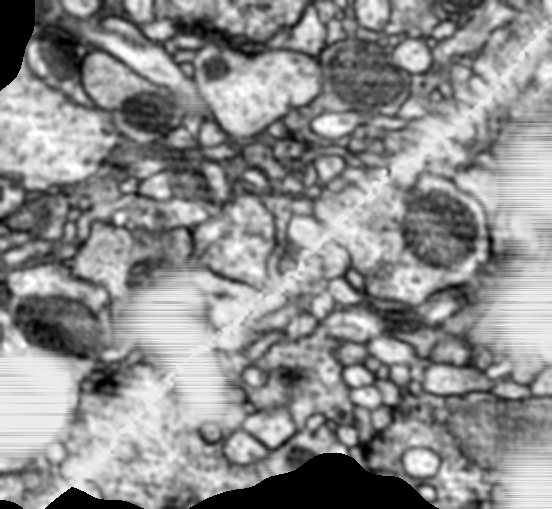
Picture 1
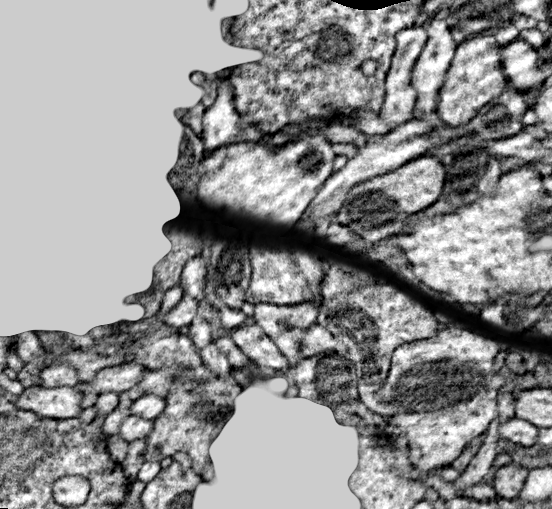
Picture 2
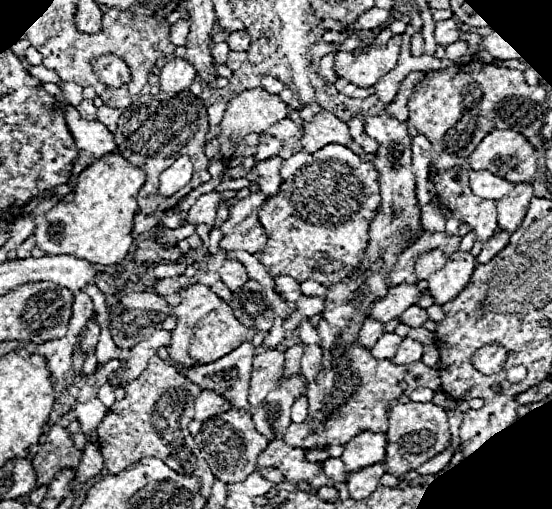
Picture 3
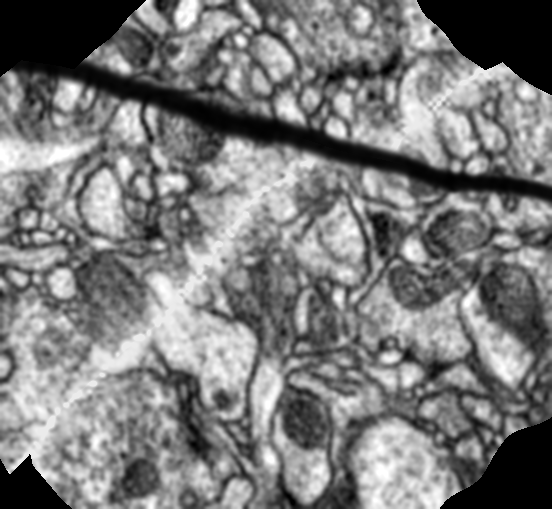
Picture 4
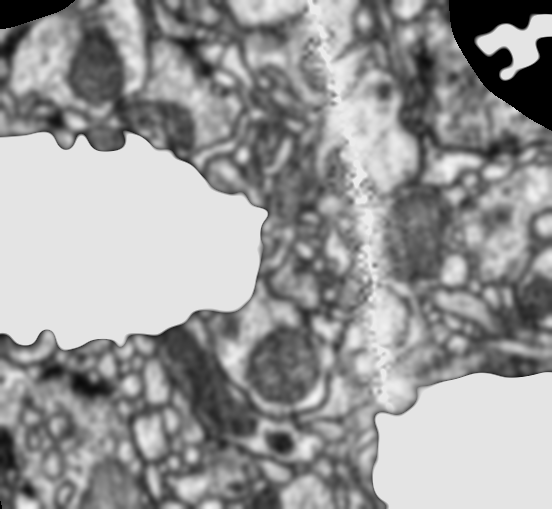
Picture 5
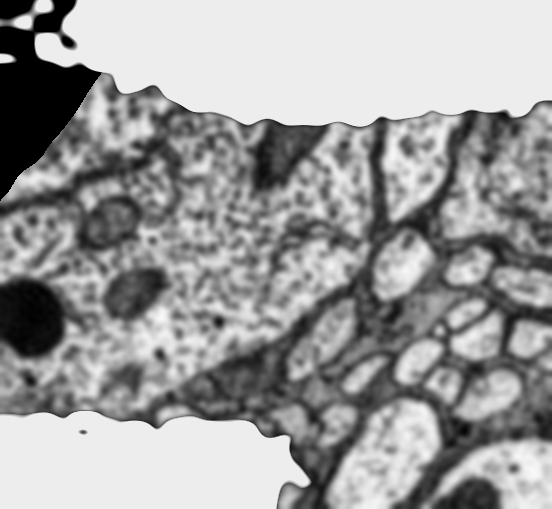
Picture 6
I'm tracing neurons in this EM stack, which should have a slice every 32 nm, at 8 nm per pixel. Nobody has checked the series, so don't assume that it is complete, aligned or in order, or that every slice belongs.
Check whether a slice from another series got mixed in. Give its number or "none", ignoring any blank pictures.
6

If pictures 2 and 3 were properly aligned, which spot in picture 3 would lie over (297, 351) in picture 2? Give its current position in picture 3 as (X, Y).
(235, 399)

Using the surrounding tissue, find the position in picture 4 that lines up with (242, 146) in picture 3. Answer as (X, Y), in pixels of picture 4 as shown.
(136, 215)

